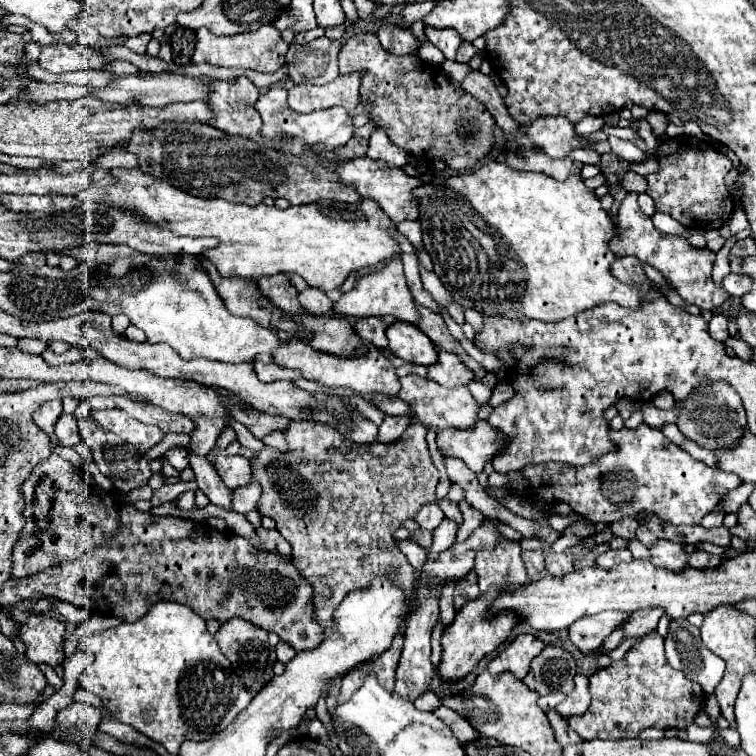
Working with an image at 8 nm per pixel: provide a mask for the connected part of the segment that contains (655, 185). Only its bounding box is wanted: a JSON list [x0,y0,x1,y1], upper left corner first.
[647,136,733,232]

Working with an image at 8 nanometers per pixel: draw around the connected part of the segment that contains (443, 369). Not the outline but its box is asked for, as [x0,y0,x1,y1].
[429,348,473,388]

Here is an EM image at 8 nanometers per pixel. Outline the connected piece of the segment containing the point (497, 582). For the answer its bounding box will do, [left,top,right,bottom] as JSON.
[473,538,529,594]

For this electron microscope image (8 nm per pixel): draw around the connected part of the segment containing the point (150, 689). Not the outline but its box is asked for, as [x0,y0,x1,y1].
[79,604,253,754]

